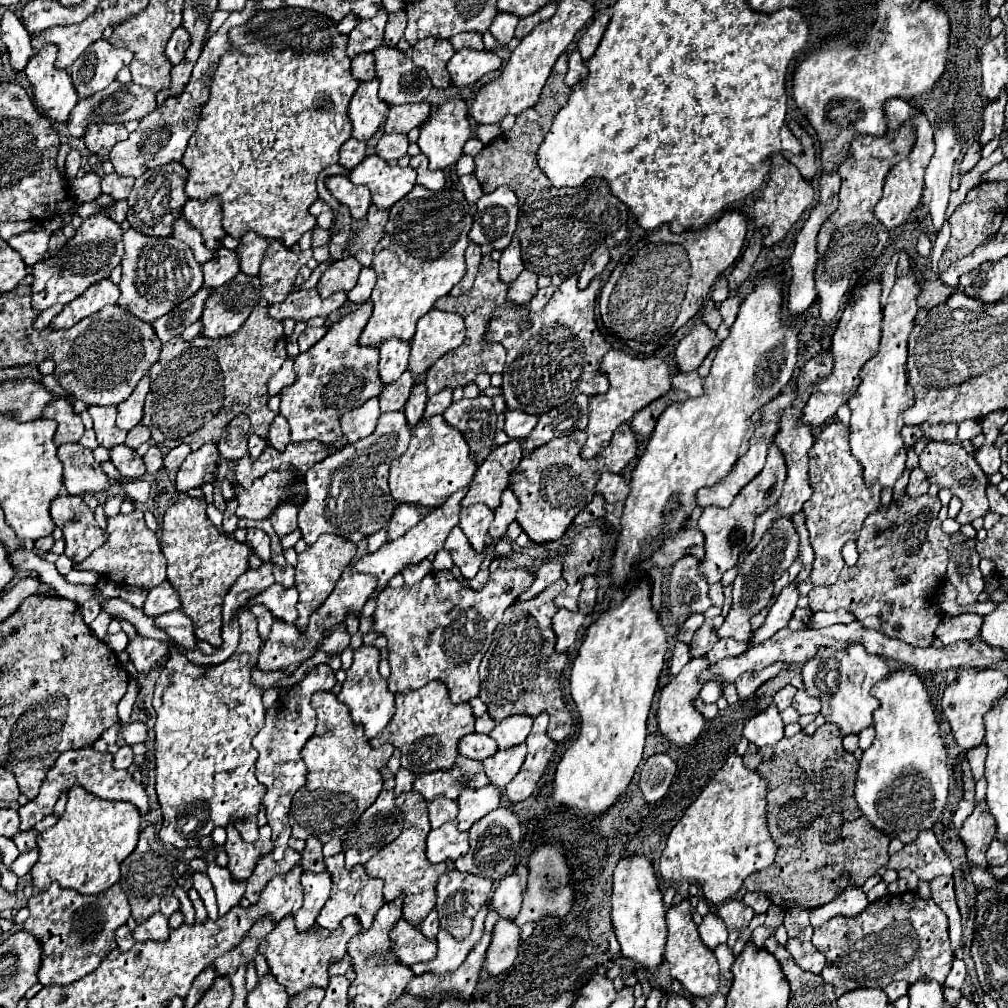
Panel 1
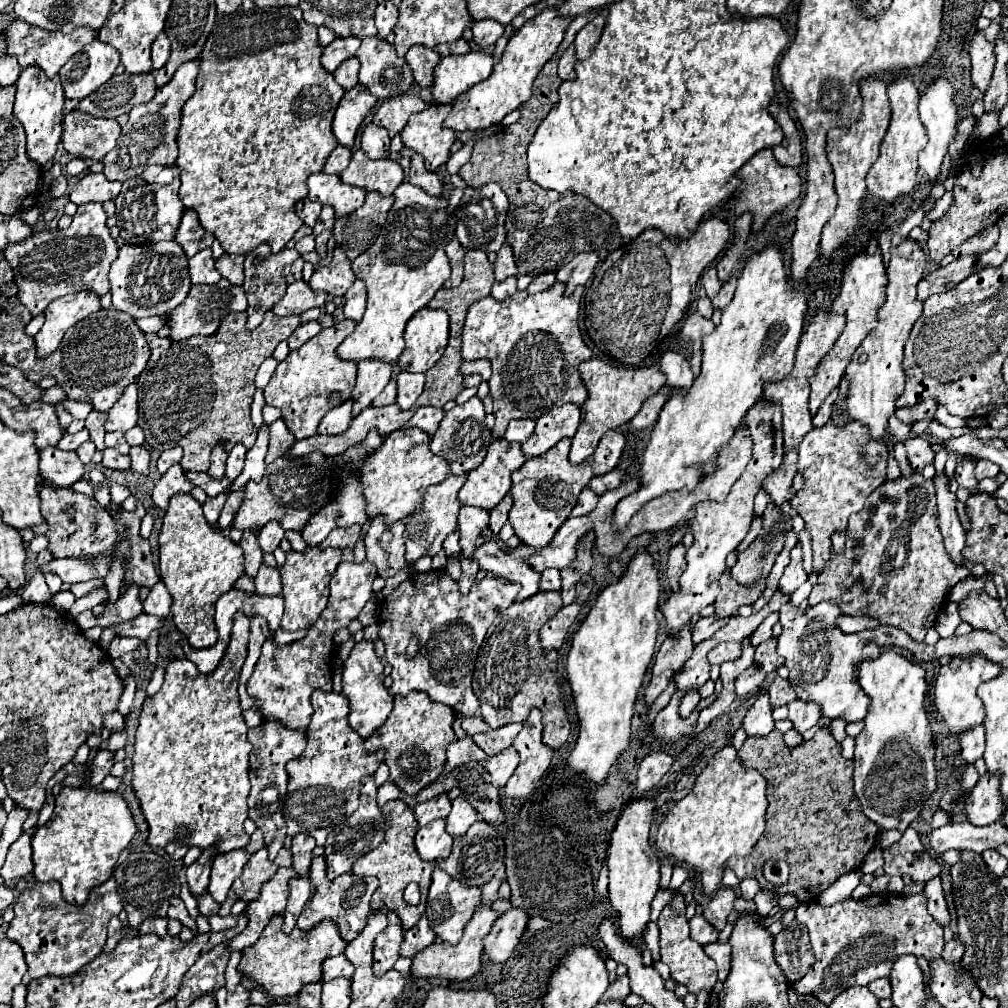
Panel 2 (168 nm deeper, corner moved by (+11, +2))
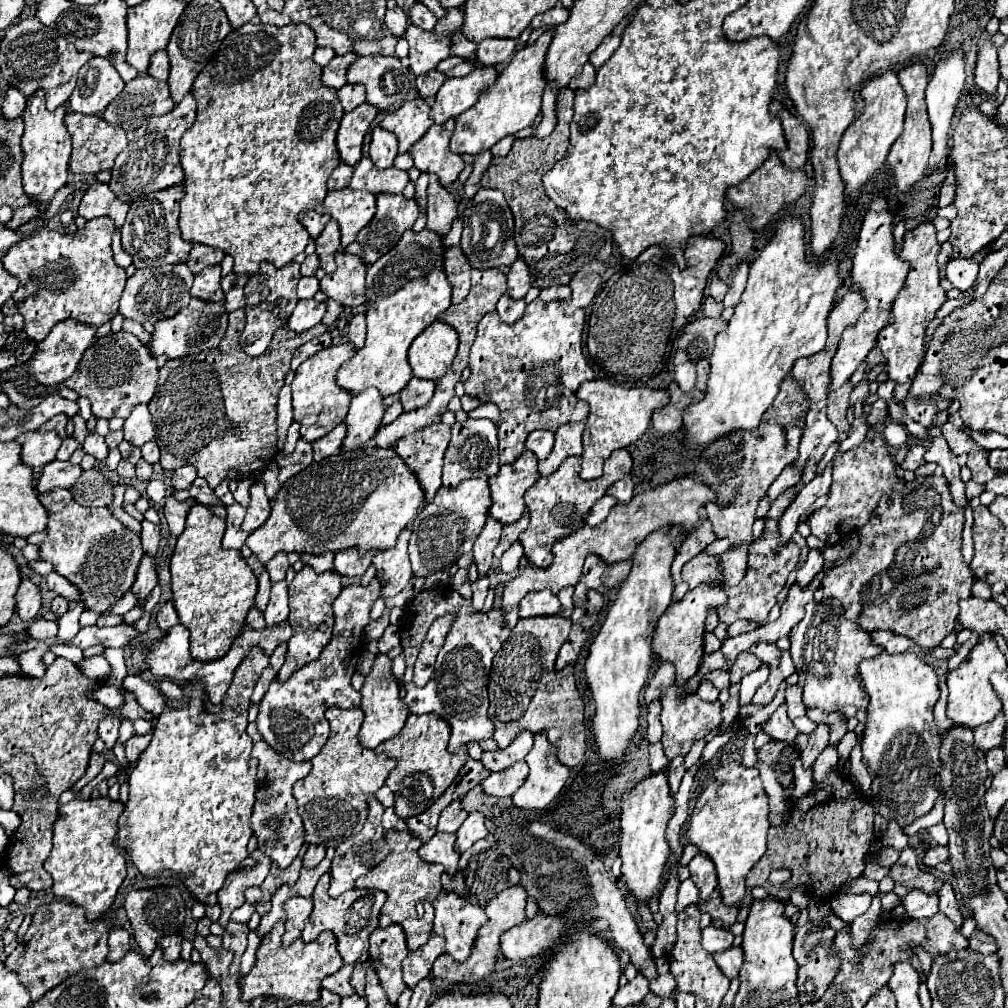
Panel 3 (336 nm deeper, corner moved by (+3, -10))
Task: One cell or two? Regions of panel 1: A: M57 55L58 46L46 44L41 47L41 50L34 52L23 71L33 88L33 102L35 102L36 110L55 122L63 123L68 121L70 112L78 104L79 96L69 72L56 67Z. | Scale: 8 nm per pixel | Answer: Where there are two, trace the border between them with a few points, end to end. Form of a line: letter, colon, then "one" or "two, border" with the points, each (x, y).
A: one

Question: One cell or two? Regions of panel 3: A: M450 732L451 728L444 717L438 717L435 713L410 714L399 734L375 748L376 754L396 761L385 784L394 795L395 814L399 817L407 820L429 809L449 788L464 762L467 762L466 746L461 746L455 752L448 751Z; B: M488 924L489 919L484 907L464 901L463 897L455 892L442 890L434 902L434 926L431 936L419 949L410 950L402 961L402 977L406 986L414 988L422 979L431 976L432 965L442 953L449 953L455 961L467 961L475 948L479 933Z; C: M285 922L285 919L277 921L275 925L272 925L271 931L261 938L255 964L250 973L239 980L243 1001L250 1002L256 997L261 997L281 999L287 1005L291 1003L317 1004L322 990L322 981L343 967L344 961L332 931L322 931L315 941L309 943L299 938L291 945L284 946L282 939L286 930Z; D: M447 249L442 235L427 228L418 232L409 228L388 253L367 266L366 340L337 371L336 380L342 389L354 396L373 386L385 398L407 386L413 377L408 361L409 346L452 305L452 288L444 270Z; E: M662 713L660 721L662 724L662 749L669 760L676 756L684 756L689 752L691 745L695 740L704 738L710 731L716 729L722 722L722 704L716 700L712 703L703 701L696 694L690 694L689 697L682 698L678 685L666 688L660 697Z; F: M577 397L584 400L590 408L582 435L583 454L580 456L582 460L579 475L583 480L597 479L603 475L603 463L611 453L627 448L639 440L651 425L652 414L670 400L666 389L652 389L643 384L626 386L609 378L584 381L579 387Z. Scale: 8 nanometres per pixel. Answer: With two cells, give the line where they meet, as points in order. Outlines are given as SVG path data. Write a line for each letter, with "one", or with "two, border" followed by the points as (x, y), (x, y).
A: one
B: two, border (432, 932), (434, 931), (443, 938), (446, 951)
C: one
D: one
E: one
F: one

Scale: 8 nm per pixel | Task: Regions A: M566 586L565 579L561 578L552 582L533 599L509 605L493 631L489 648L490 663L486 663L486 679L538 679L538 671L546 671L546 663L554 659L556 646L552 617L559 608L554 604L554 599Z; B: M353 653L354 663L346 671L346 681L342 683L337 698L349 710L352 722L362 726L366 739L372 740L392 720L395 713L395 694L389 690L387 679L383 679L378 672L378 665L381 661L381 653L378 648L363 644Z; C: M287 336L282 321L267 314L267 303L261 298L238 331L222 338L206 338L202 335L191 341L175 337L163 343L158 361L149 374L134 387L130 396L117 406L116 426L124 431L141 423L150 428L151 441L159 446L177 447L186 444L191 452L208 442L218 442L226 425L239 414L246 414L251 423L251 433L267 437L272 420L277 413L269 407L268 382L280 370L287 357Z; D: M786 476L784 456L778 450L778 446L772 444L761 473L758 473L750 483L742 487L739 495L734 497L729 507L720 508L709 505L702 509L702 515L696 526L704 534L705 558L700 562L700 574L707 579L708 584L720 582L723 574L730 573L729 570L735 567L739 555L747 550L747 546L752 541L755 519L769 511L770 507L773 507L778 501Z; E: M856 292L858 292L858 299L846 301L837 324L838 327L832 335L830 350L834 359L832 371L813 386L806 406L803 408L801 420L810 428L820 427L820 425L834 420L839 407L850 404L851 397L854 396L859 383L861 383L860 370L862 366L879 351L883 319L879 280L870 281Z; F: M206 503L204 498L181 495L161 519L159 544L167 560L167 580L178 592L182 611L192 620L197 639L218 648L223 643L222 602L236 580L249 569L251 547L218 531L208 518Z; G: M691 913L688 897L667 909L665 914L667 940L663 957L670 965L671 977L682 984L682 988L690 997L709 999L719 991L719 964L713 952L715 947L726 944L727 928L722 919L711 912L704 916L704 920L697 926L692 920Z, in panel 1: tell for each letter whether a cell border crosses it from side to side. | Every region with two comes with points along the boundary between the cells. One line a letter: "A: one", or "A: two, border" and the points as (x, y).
A: one
B: one
C: two, border (149, 374), (150, 381), (144, 398), (141, 421)
D: one
E: one
F: one
G: two, border (698, 926), (699, 938), (712, 952)

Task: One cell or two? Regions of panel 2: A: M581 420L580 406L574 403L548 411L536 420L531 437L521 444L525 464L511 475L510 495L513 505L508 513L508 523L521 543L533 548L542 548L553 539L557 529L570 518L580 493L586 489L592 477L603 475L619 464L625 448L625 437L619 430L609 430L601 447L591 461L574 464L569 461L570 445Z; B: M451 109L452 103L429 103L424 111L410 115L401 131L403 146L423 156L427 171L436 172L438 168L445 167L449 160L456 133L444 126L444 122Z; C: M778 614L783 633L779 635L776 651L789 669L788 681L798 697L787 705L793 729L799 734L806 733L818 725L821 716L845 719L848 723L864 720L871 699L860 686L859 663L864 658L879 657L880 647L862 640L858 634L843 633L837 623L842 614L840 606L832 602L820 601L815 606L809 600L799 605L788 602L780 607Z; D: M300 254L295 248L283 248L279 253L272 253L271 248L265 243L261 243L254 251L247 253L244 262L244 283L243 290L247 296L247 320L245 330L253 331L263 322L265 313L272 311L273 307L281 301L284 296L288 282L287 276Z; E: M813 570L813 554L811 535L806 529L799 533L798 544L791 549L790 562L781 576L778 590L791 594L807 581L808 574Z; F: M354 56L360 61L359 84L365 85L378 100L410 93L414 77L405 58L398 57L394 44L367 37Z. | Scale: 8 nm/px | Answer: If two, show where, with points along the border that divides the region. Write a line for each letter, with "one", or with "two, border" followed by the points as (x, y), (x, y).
A: two, border (571, 438), (563, 437), (546, 452), (526, 459)
B: one
C: two, border (798, 700), (815, 702), (819, 706), (822, 715)
D: one
E: two, border (798, 544), (802, 548), (802, 566), (808, 573)
F: one

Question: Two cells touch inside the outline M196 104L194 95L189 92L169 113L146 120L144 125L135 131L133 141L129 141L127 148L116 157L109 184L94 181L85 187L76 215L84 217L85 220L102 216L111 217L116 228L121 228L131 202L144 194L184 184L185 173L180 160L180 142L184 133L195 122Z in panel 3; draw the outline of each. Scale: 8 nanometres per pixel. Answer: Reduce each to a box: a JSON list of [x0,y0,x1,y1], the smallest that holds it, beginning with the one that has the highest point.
[[109,92,196,204],[76,181,130,228]]

